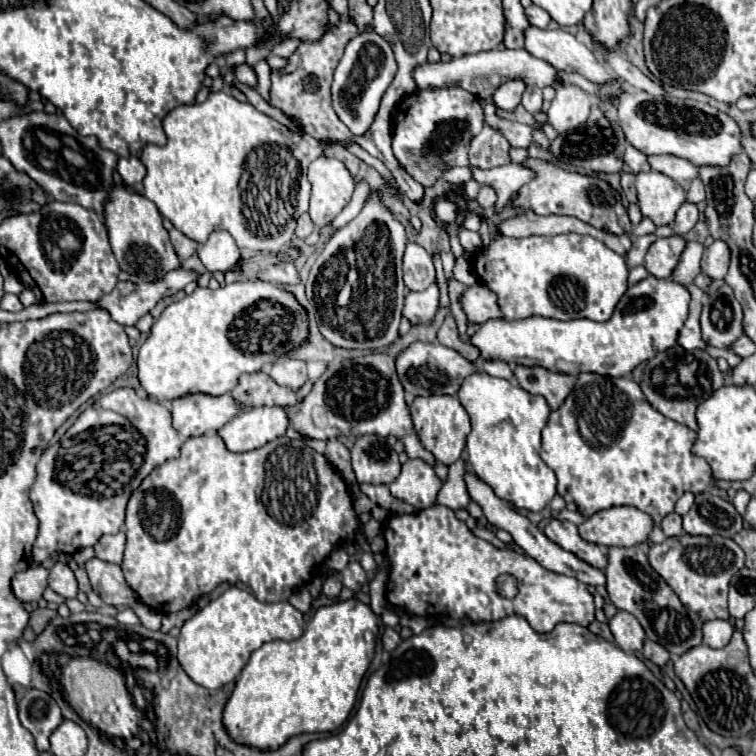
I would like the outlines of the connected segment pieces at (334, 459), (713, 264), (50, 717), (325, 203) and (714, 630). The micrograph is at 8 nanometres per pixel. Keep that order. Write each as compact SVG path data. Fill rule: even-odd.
M329 440L327 442L325 458L333 464L333 468L337 468L337 472L341 472L341 476L349 484L351 492L357 490L357 480L355 480L353 468L351 468L351 452L339 440Z
M715 240L711 246L705 248L705 256L701 260L701 268L713 280L725 278L731 260L731 248L725 240Z
M27 690L19 700L19 720L33 734L39 752L49 750L49 736L63 722L57 702L41 690Z
M319 156L309 166L309 182L313 184L309 214L323 228L349 204L355 180L341 160Z
M711 620L705 622L703 628L703 644L711 648L723 648L733 634L733 626L727 620Z

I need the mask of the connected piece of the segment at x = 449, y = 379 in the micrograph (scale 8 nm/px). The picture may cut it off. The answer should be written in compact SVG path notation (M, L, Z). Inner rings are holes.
M413 342L405 350L399 352L397 360L397 376L409 396L431 396L431 394L451 394L455 396L461 382L477 372L475 364L467 362L459 352L443 346L443 344L429 344L429 342Z

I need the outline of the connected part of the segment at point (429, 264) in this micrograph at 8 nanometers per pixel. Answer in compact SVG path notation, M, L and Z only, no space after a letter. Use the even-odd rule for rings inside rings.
M415 242L407 244L405 256L403 256L403 278L405 278L405 286L417 292L425 290L429 284L435 282L433 260L429 252L425 252L425 248L421 248Z

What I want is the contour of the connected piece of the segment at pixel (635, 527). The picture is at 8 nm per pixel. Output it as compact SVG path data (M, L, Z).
M613 506L589 516L579 526L585 542L599 546L637 546L649 538L653 520L633 506Z

